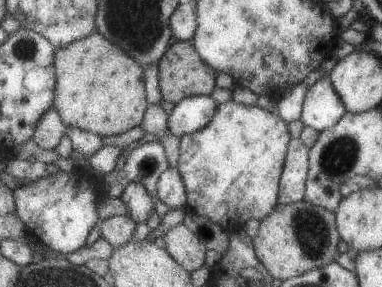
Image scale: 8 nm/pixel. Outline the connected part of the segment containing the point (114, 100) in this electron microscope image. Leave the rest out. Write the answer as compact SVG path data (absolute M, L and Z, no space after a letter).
M98 31L56 49L54 57L56 88L54 108L68 128L118 136L143 121L149 105L144 88L144 68L127 52Z

